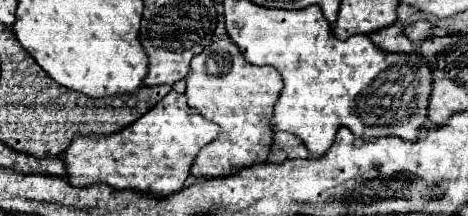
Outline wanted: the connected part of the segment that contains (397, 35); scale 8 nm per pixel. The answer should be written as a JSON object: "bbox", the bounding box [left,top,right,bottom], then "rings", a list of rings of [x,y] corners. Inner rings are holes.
{"bbox":[369,22,413,52],"rings":[[[395,22],[387,28],[381,28],[373,34],[369,34],[369,38],[371,38],[371,42],[375,42],[375,46],[379,46],[385,52],[411,52],[413,42],[405,36],[403,28],[405,28],[405,24]]]}

